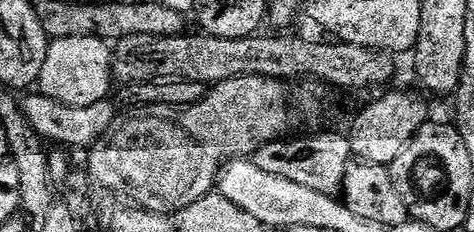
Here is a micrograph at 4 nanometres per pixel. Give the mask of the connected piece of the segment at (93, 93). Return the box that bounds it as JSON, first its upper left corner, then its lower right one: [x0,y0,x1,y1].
[40,36,115,106]

